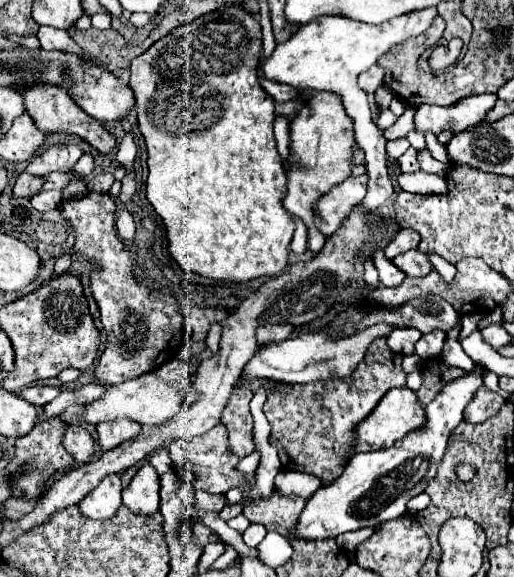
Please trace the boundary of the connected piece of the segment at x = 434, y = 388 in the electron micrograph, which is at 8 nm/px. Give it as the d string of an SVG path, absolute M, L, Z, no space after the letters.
M431 357L429 361L423 361L421 373L423 373L423 385L415 393L423 407L427 407L435 399L435 395L443 389L443 383L449 383L449 381L465 375L465 371L459 367L447 367L441 357L437 357L437 359Z

